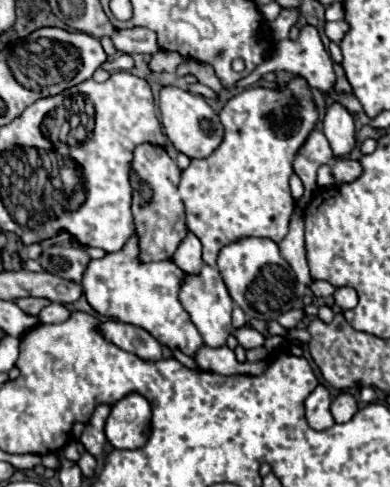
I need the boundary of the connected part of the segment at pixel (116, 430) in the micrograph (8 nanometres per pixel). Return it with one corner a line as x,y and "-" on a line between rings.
128,394
112,406
106,438
114,448
142,448
150,438
150,404
140,394

